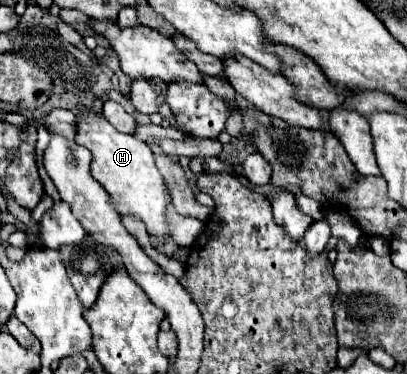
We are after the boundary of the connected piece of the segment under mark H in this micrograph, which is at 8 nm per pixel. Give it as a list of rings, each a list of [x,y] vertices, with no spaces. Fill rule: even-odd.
[[[79,114],[79,138],[75,140],[91,150],[91,174],[109,192],[119,214],[141,218],[147,226],[149,236],[167,240],[171,236],[171,230],[165,220],[165,210],[171,198],[165,190],[163,176],[155,166],[155,154],[151,152],[151,148],[131,134],[117,132],[103,116],[95,114]]]

